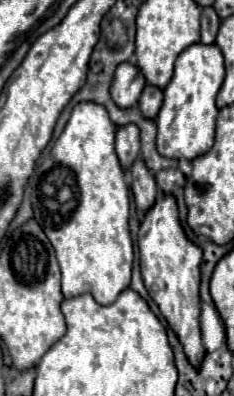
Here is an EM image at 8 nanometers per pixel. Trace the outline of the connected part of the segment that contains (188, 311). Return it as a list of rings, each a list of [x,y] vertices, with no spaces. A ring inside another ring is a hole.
[[[165,194],[157,198],[157,202],[145,212],[137,236],[139,254],[141,254],[141,276],[149,296],[157,302],[161,314],[169,322],[169,326],[179,336],[179,342],[185,348],[185,354],[191,364],[199,364],[205,356],[205,348],[199,332],[199,284],[201,284],[201,258],[203,250],[193,244],[181,222],[177,212],[177,202],[173,194]]]

